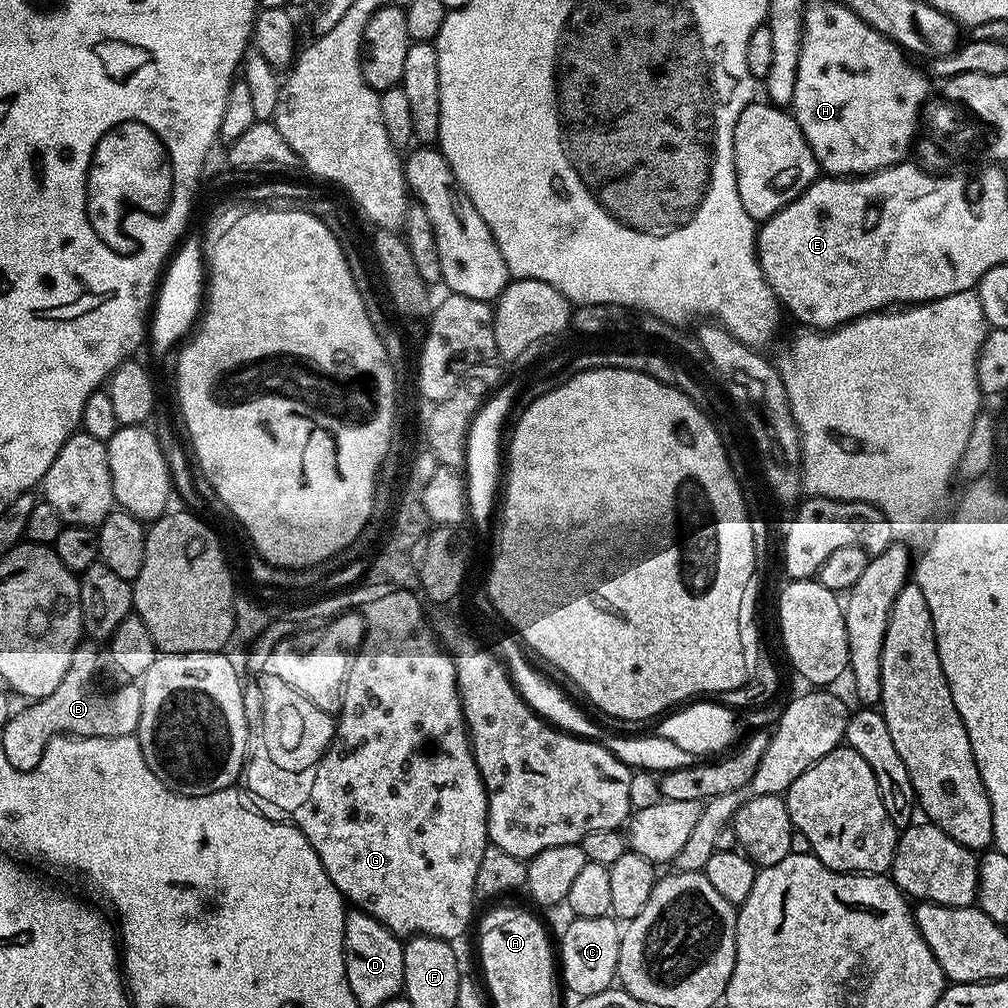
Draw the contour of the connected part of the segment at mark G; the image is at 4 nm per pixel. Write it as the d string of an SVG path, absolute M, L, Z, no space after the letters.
M407 587L388 590L385 596L376 596L365 608L362 615L366 625L364 641L356 649L349 665L348 676L344 679L344 691L340 702L335 732L324 756L307 772L300 772L298 778L288 778L290 782L276 782L274 776L258 776L258 772L243 772L242 784L247 790L254 790L260 798L257 812L266 818L279 820L281 824L292 824L314 846L330 882L343 894L345 901L353 909L378 918L396 936L437 936L449 942L456 939L468 928L472 920L472 904L477 903L474 878L478 878L478 866L482 854L490 846L488 838L488 795L472 753L472 742L468 735L468 725L464 722L464 708L460 704L460 691L456 685L456 667L451 656L434 635L434 628L424 617L421 597L408 592Z

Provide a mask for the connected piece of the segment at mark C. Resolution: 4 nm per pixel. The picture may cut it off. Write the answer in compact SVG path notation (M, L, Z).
M611 915L602 918L576 918L573 924L564 932L564 937L558 944L558 964L564 967L562 984L577 997L593 996L602 990L613 987L617 979L618 950L622 928Z

